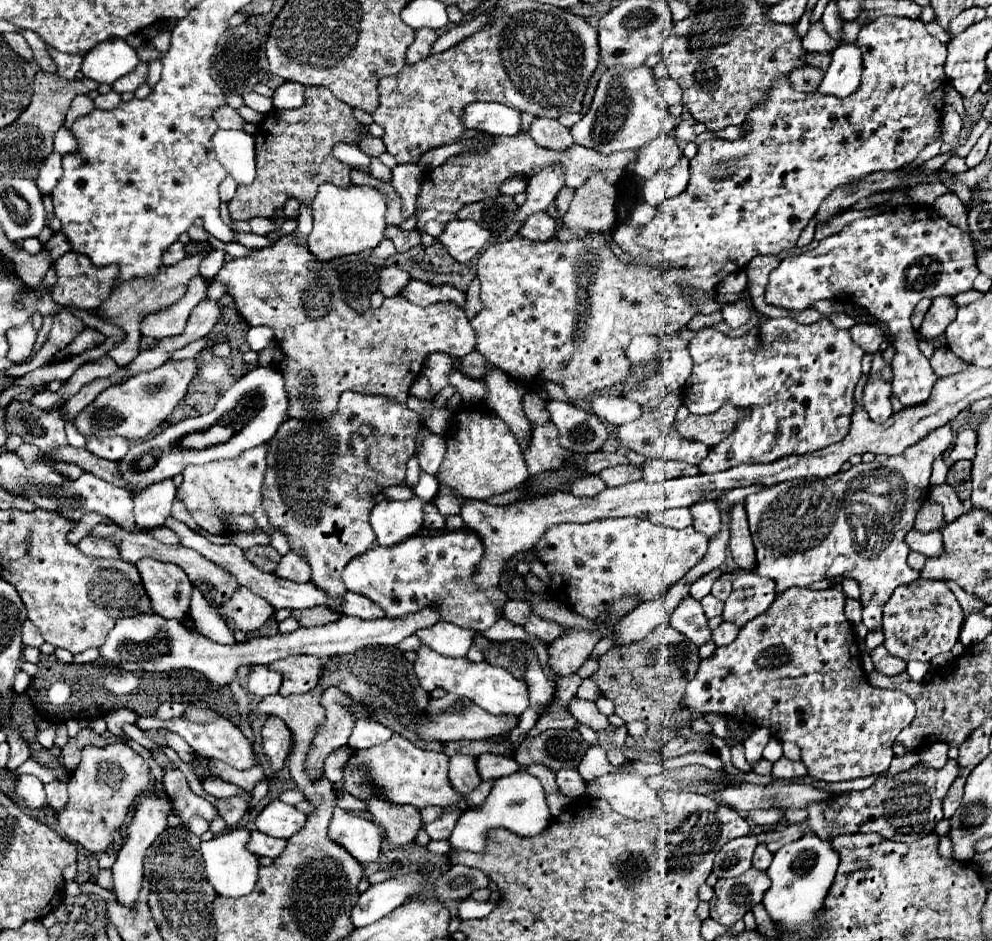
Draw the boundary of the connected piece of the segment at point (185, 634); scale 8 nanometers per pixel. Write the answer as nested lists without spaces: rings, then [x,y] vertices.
[[[425,607],[401,619],[383,617],[375,621],[363,621],[357,617],[343,615],[341,619],[321,627],[299,627],[297,631],[287,635],[277,633],[275,637],[255,637],[235,645],[221,645],[199,635],[197,631],[187,631],[181,623],[173,619],[163,619],[161,615],[139,615],[139,617],[117,619],[115,627],[109,631],[109,637],[105,645],[99,649],[99,653],[105,659],[111,659],[115,665],[123,667],[125,671],[195,669],[207,675],[207,679],[215,687],[223,687],[233,681],[235,671],[241,665],[269,665],[289,655],[315,655],[323,659],[329,655],[355,653],[365,645],[399,645],[403,639],[407,639],[415,631],[423,627],[431,627],[439,621],[441,617],[435,607]]]

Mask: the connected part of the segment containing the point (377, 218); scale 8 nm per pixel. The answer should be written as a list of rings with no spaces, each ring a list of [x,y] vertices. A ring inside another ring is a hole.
[[[323,183],[319,185],[311,209],[313,209],[313,231],[307,243],[309,243],[309,251],[319,261],[331,261],[343,255],[353,255],[373,249],[379,245],[379,241],[385,235],[387,201],[385,195],[375,187],[367,187],[367,185],[337,187],[333,183]]]

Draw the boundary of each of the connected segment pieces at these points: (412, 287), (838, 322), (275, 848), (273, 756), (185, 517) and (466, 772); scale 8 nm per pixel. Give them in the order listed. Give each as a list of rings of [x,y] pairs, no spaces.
[[[413,279],[403,291],[401,295],[405,299],[409,299],[415,305],[435,305],[435,303],[453,303],[459,305],[459,309],[465,307],[465,293],[463,291],[455,291],[455,287],[435,287],[431,283],[423,283]]]
[[[835,313],[828,316],[828,318],[834,324],[834,326],[838,329],[850,329],[856,323],[852,317],[846,314]]]
[[[251,831],[251,839],[247,843],[247,851],[259,855],[259,857],[279,857],[281,851],[285,849],[285,839],[275,839],[269,835],[263,835],[261,831]]]
[[[269,715],[263,725],[263,751],[273,771],[279,771],[283,767],[283,761],[289,755],[291,739],[291,731],[285,727],[283,719]]]
[[[177,497],[173,502],[171,514],[175,519],[185,523],[189,528],[193,530],[199,528],[194,519],[188,514],[181,500],[177,499]]]
[[[453,755],[449,763],[449,783],[457,793],[469,795],[481,783],[475,759],[467,755]]]

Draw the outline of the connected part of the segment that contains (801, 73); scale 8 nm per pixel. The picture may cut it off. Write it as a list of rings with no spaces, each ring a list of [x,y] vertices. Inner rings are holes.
[[[811,65],[799,67],[791,73],[791,83],[795,83],[797,91],[815,91],[819,87],[821,79],[823,79],[823,75]]]

